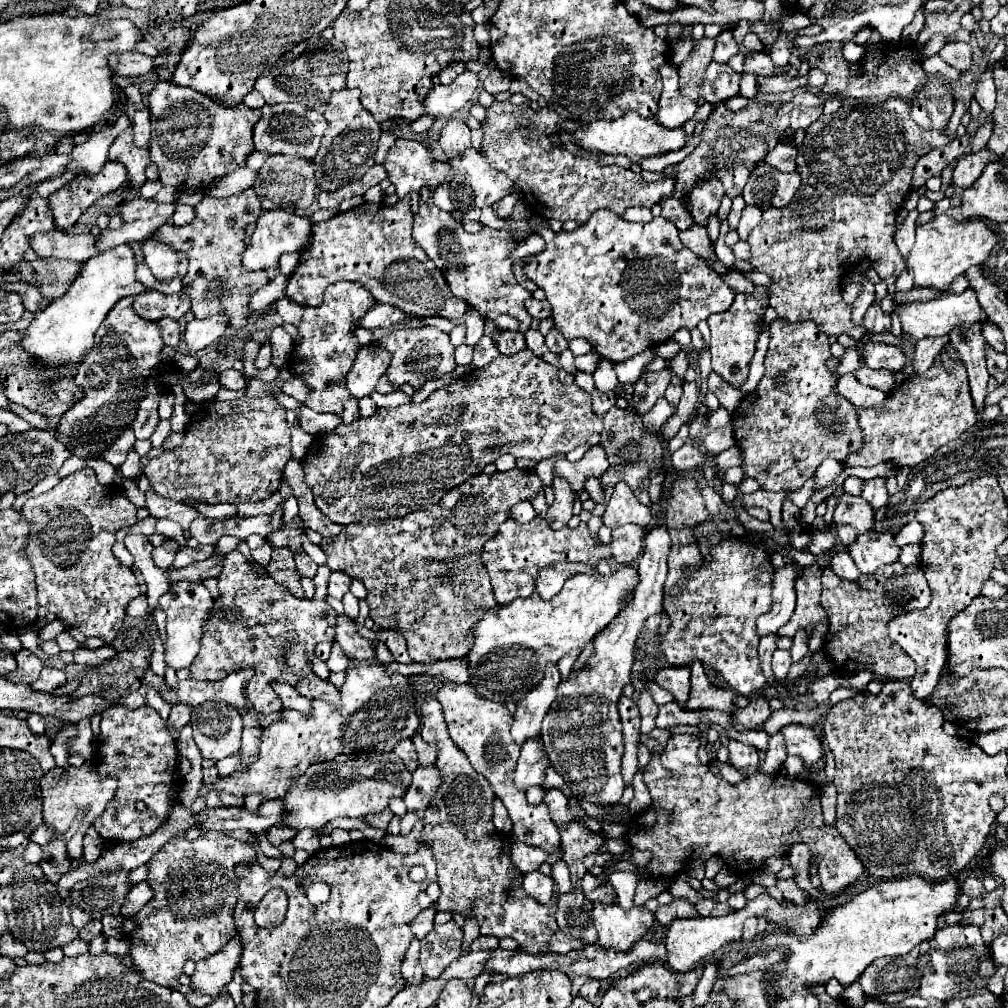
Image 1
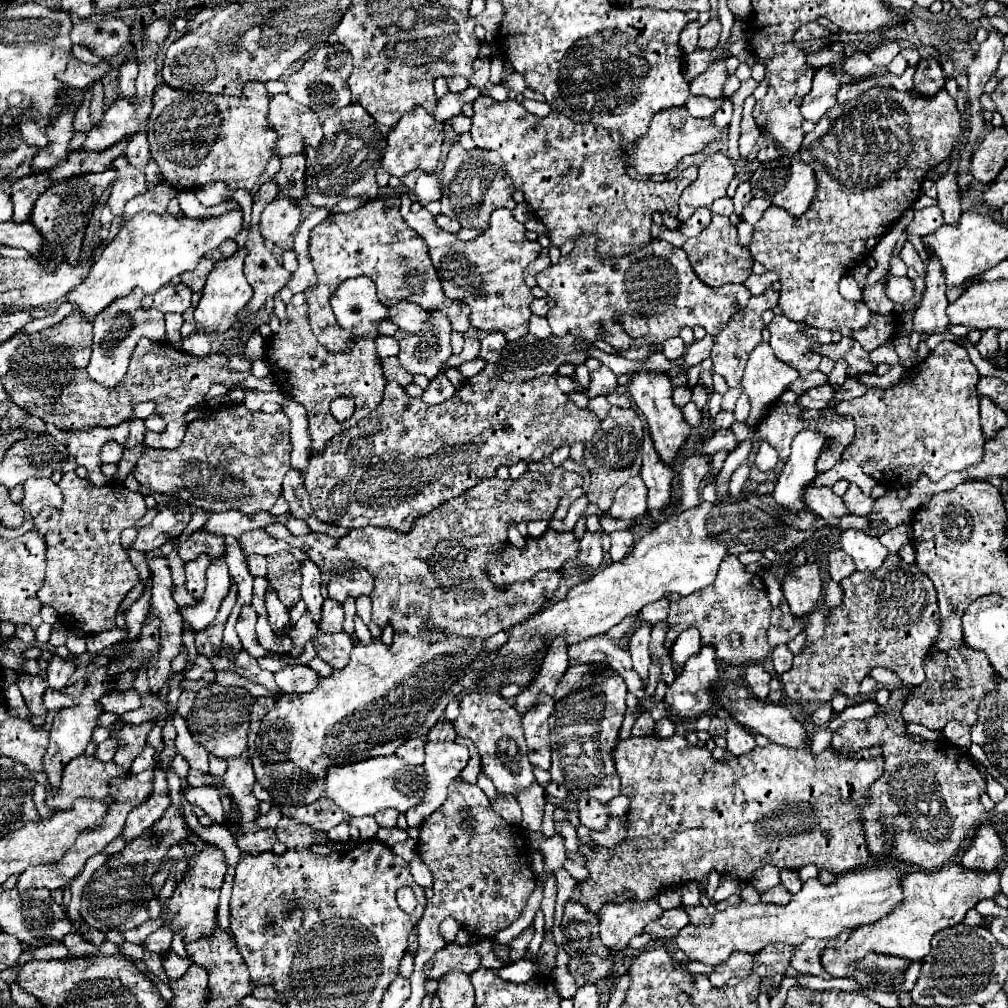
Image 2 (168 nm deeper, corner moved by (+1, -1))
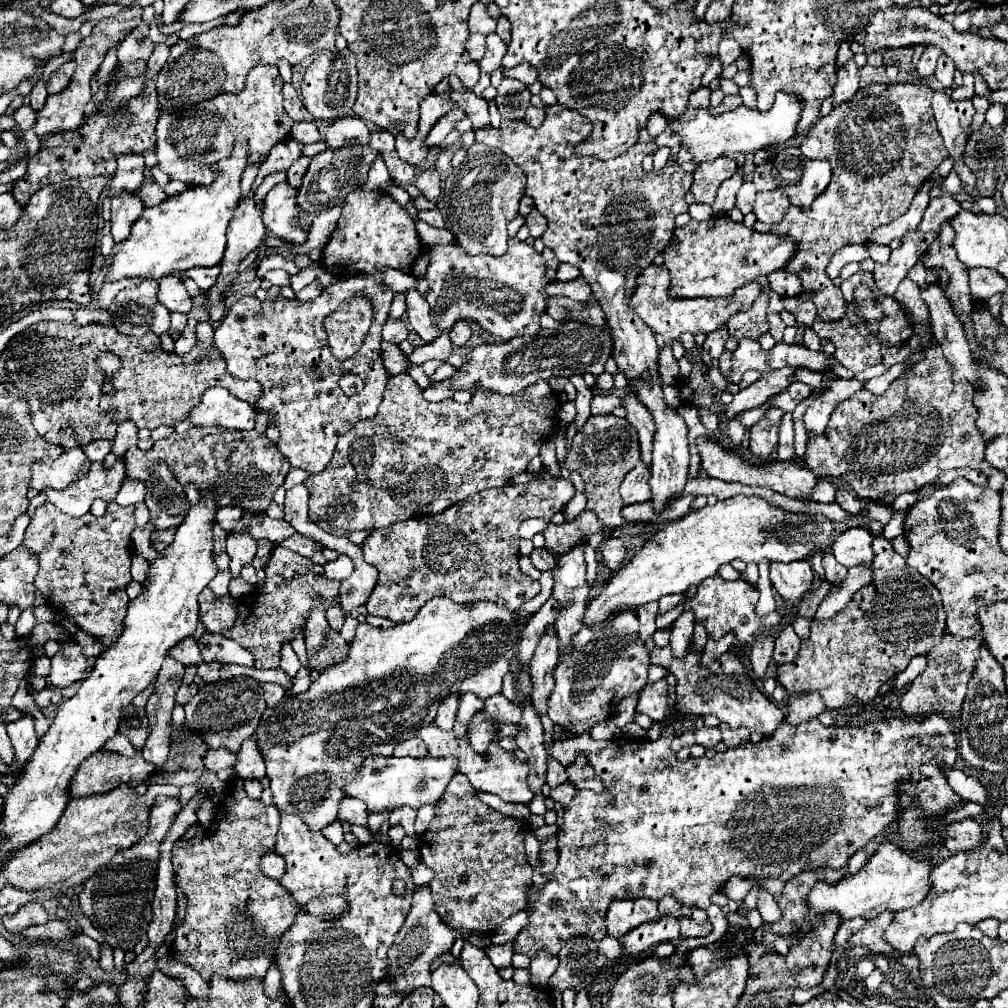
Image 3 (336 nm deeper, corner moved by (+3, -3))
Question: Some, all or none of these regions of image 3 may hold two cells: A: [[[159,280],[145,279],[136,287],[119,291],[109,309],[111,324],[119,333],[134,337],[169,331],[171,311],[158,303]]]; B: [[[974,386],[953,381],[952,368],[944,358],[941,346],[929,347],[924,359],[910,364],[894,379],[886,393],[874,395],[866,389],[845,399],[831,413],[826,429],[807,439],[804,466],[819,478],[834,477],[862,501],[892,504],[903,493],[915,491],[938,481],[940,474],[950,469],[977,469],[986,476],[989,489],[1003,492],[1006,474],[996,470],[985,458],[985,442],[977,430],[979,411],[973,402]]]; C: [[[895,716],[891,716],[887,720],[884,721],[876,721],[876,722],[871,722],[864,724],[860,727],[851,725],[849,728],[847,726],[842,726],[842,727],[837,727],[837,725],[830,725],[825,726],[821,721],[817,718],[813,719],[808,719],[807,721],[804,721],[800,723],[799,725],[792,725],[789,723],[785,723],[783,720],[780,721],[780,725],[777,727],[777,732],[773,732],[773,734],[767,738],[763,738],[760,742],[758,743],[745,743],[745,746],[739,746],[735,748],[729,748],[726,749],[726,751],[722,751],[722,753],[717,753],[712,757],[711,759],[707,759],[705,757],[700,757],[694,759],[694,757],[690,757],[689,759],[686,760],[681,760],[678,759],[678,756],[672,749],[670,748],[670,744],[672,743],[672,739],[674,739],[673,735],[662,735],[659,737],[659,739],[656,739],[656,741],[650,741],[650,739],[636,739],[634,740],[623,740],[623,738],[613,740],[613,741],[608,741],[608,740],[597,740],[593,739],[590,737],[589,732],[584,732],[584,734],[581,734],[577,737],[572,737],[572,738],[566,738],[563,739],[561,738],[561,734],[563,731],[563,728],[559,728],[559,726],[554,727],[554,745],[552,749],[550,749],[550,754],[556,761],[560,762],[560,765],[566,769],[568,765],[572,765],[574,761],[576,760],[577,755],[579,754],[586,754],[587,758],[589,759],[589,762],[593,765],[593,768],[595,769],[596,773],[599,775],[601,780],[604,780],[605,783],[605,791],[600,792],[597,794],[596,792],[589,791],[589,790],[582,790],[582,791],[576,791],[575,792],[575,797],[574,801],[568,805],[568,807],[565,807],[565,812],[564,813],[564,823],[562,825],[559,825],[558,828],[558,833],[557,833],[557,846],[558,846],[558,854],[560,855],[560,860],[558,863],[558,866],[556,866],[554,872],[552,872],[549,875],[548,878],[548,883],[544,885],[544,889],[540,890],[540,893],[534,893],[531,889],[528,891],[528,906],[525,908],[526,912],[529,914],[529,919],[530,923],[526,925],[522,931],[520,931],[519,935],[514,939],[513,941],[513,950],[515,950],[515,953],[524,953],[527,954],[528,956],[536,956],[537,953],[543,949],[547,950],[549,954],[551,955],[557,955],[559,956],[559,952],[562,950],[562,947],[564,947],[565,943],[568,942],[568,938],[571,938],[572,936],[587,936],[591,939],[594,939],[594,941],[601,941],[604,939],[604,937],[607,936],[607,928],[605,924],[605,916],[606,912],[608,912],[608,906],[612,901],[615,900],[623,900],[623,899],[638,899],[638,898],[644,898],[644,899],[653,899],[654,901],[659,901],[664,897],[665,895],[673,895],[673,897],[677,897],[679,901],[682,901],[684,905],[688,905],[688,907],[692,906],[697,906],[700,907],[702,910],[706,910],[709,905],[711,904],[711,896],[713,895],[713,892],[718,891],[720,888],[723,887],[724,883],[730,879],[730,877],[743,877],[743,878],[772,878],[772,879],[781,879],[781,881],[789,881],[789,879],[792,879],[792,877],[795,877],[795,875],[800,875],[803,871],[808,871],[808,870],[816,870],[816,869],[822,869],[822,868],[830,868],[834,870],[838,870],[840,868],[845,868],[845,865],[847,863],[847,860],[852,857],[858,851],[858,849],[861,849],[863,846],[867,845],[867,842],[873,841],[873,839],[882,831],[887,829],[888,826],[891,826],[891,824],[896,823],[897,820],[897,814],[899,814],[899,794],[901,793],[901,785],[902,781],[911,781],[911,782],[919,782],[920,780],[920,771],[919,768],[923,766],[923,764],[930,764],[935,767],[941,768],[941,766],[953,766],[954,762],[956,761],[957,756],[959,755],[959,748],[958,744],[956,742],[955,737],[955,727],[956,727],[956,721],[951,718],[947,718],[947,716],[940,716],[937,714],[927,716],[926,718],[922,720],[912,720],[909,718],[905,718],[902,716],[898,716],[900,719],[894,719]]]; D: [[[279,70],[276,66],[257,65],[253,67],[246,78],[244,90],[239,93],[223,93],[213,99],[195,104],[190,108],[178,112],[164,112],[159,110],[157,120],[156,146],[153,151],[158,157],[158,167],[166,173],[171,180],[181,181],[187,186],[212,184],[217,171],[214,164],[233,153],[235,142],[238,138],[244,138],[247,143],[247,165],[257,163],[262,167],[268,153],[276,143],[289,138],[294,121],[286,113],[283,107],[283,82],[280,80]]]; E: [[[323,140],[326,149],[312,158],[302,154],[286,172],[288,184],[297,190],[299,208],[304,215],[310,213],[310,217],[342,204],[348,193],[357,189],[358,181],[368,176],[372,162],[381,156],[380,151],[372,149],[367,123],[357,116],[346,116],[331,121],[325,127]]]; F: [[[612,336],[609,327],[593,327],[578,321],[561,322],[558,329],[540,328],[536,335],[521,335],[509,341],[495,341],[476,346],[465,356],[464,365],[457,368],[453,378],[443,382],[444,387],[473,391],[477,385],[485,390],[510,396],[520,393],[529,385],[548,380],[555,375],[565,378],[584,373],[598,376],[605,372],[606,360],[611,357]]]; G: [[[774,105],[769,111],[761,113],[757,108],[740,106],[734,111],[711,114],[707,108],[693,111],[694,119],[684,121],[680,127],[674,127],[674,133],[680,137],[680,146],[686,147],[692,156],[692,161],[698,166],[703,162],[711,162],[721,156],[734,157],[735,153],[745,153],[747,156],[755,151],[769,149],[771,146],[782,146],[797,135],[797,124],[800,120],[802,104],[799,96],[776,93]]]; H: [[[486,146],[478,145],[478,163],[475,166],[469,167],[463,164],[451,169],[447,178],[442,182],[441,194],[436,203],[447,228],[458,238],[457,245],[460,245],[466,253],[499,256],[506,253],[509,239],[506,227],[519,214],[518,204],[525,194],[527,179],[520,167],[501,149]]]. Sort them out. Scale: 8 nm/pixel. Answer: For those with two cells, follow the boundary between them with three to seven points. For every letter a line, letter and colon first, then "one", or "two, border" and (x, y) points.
A: one
B: one
C: one
D: one
E: two, border (311, 158), (304, 174), (297, 190)
F: one
G: one
H: one

